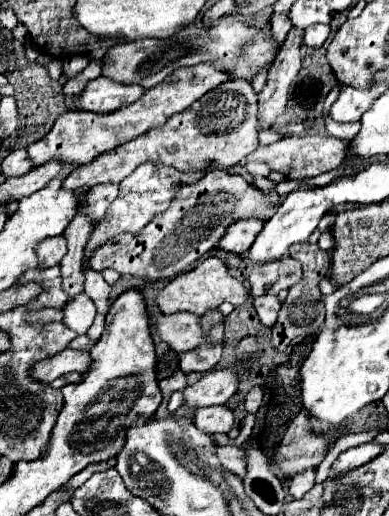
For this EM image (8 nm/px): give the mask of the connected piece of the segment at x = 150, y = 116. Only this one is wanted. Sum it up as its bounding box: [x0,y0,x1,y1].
[27,65,229,167]

